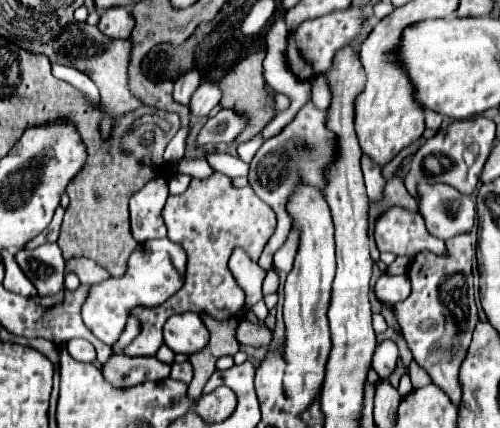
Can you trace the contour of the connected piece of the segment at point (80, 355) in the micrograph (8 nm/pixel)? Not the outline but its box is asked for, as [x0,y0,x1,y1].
[67,339,95,363]

